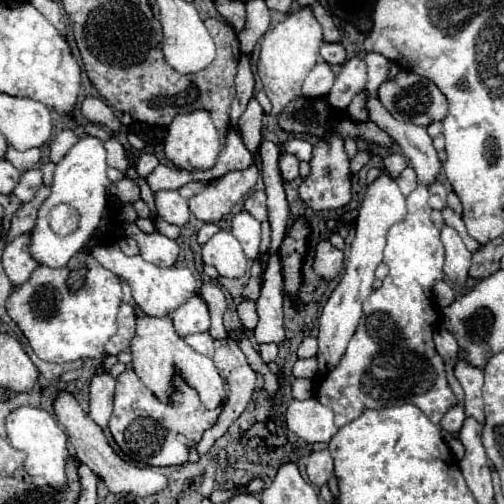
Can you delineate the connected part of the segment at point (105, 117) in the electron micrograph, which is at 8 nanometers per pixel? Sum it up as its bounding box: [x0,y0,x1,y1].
[82,96,120,130]

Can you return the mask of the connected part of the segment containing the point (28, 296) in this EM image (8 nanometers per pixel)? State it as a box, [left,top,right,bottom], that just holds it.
[6,250,122,362]

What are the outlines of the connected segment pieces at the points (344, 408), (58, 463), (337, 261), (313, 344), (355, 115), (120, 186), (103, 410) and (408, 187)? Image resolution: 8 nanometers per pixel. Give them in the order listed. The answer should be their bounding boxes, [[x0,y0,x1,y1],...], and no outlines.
[[318,184,456,428],[4,406,68,488],[314,242,344,280],[298,336,318,358],[348,92,368,124],[112,178,140,204],[88,372,116,428],[396,166,418,196]]

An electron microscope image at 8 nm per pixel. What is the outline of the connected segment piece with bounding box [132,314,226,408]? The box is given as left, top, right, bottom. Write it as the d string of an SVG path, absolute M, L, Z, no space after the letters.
M140 314L138 322L136 322L136 334L132 338L132 368L134 372L140 376L140 380L162 400L166 402L170 398L172 392L172 378L174 378L174 370L178 368L178 372L182 374L182 378L186 380L186 384L190 384L192 388L198 390L200 400L206 408L216 408L220 402L226 400L226 390L224 390L224 380L220 378L212 358L198 354L192 346L188 346L174 330L174 324L170 322L170 316L146 316Z

